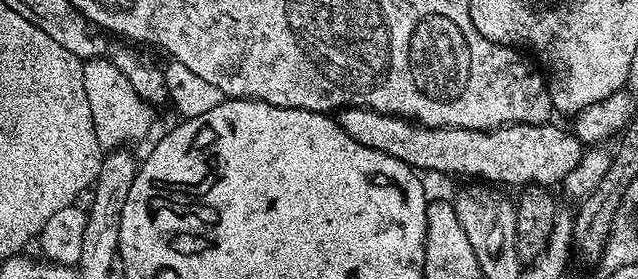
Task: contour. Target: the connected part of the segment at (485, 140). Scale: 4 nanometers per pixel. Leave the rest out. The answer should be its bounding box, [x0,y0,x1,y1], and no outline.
[336,106,583,188]

